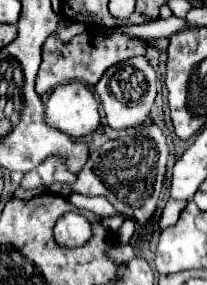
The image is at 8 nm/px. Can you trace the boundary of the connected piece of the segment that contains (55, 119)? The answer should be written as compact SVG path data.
M79 81L57 85L45 103L45 123L73 139L89 135L99 127L97 99Z

